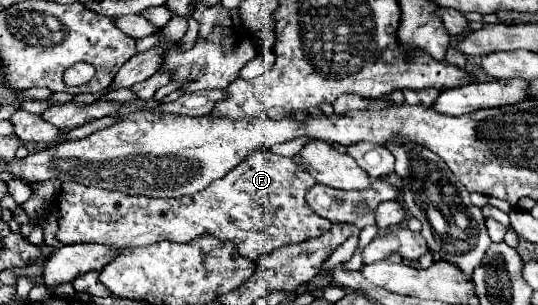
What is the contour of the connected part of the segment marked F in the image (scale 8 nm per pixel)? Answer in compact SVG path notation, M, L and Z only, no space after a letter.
M269 150L255 152L253 156L245 158L237 168L233 168L225 178L215 180L203 192L195 196L187 196L181 200L175 198L145 198L145 196L127 196L121 192L109 192L103 188L81 186L77 182L65 182L59 192L59 218L57 218L57 232L55 238L61 244L109 244L117 248L125 246L147 246L161 240L173 240L179 244L187 244L199 236L215 236L219 240L233 242L237 252L249 260L257 260L263 254L269 254L281 246L297 244L315 236L321 236L331 228L327 220L315 216L311 208L307 208L305 194L315 184L315 180L293 160L277 156Z

